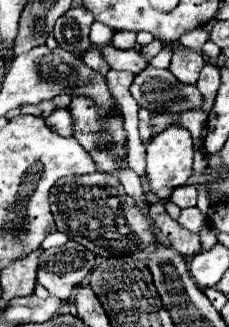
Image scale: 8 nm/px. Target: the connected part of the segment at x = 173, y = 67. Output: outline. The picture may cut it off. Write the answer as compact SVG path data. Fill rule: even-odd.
M177 48L173 52L169 72L183 84L197 84L197 78L203 66L205 66L205 58L201 54L187 48Z

